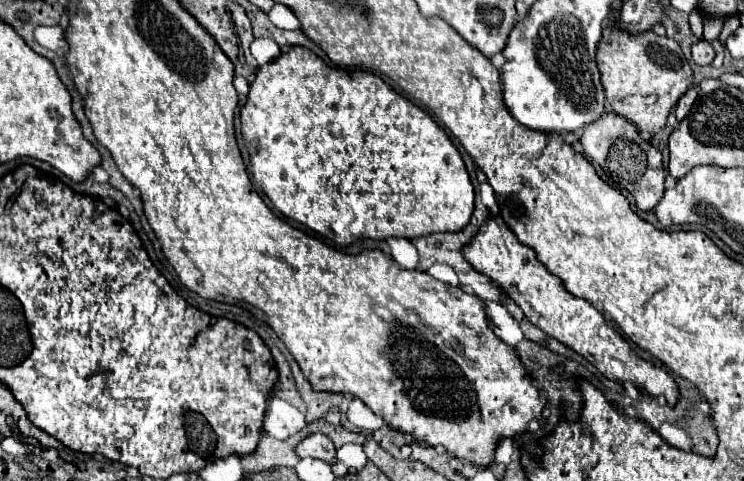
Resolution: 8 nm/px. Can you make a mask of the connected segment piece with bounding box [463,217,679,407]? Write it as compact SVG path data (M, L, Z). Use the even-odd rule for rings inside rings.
M491 217L489 221L485 221L481 231L463 249L463 255L475 271L493 279L513 299L533 325L585 357L607 379L621 385L629 381L635 387L645 389L645 393L649 393L651 397L663 397L671 407L675 407L675 403L679 401L679 387L673 375L639 357L623 339L623 335L615 327L607 325L603 313L599 313L589 301L571 295L565 289L563 281L545 269L535 251L523 245L515 237L515 233L501 221L501 217Z

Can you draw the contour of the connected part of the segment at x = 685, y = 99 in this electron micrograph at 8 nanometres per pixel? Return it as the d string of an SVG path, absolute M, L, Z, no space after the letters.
M689 89L689 91L679 99L679 103L677 103L677 107L675 107L677 121L681 121L681 119L689 113L689 109L691 109L691 105L693 105L695 99L697 99L697 89Z

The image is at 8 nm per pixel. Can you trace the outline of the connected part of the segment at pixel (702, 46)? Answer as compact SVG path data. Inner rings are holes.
M705 39L697 41L697 43L691 47L691 51L693 51L693 61L695 61L697 65L711 65L711 61L713 61L713 57L715 57L713 47L711 47Z

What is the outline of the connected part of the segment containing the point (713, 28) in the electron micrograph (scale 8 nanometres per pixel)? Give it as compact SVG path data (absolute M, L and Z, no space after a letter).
M705 19L705 33L703 33L705 39L707 39L707 41L717 39L719 33L721 33L723 23L725 23L725 19Z

